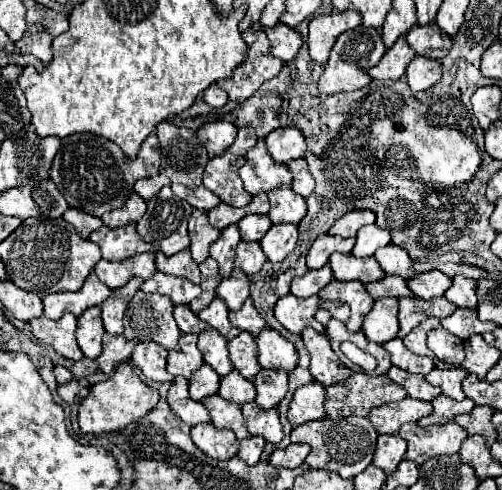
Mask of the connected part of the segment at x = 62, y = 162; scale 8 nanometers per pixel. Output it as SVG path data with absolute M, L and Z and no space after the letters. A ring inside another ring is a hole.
M75 133L61 139L61 147L51 163L49 177L57 183L69 207L77 207L85 213L101 217L103 213L113 211L125 203L125 199L133 193L133 185L137 179L157 175L159 165L161 165L161 153L155 133L151 133L143 141L135 159L129 159L119 149L119 145L115 145L109 139L103 139L93 133Z

